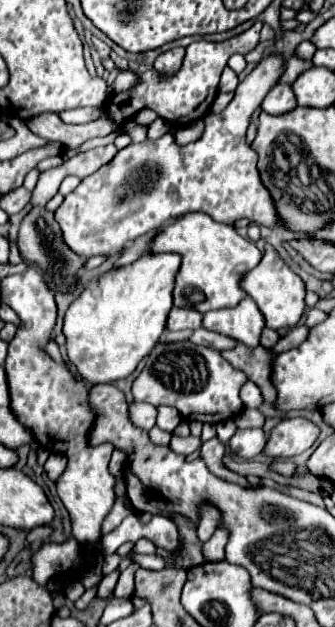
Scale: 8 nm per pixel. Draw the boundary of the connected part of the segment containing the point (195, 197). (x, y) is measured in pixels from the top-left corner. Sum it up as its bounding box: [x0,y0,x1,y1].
[54,55,280,259]

